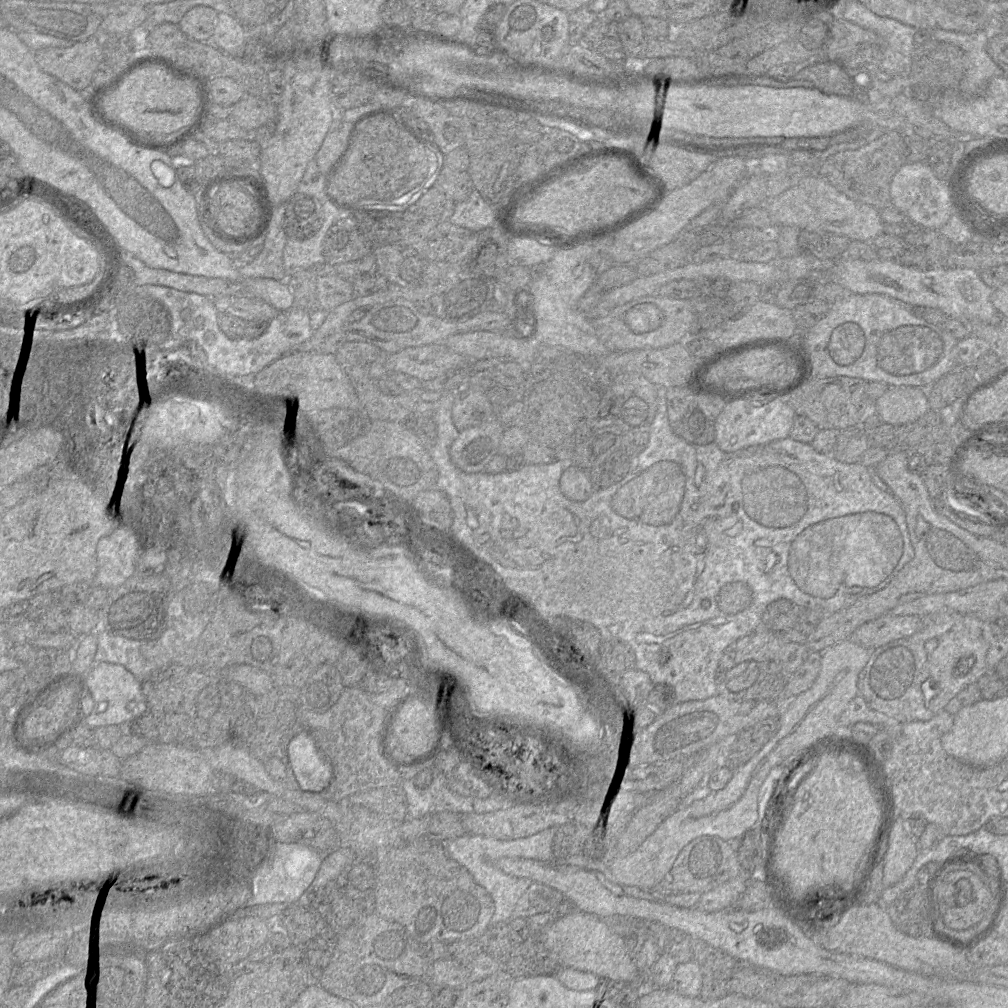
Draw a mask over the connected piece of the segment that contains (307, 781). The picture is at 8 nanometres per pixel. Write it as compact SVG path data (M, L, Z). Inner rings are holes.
M304 731L292 737L287 756L300 790L321 792L328 787L333 767L309 732Z

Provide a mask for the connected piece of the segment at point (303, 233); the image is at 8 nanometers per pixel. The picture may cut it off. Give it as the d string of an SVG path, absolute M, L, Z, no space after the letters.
M295 192L286 202L284 229L288 238L309 238L324 221L323 202L302 192Z

